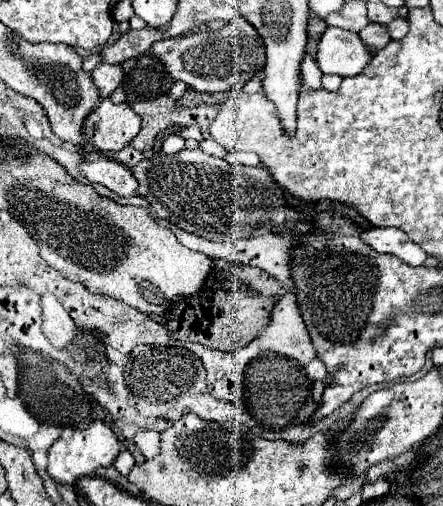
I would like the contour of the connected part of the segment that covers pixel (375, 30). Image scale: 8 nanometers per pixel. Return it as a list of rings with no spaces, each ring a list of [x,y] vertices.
[[[367,24],[367,26],[359,32],[359,36],[363,38],[363,42],[365,42],[373,52],[381,50],[383,46],[387,46],[387,44],[391,42],[391,36],[389,36],[385,24]]]

